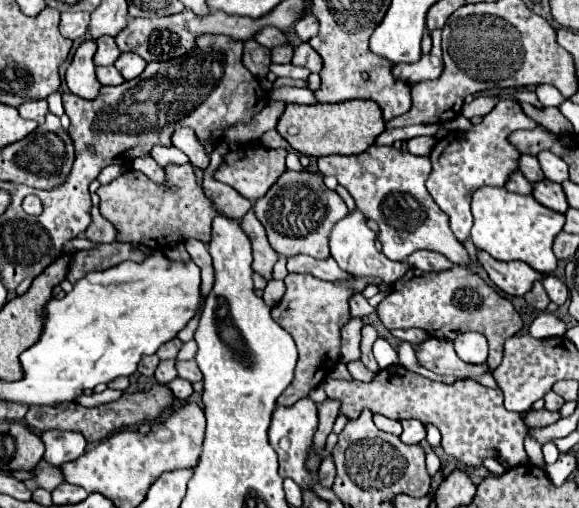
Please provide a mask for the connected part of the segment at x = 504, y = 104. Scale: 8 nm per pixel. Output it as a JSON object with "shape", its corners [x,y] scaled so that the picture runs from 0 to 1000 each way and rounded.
{"shape":[[[874,193],[864,197],[860,209],[843,228],[836,228],[829,244],[815,248],[808,260],[774,260],[746,291],[746,339],[736,370],[760,413],[777,429],[777,453],[794,476],[808,469],[817,443],[812,396],[815,382],[832,366],[867,370],[877,358],[881,343],[895,335],[895,319],[881,319],[881,295],[888,295],[888,283],[877,280],[877,268],[888,256],[919,252],[926,252],[926,240],[902,220],[891,197]]]}

